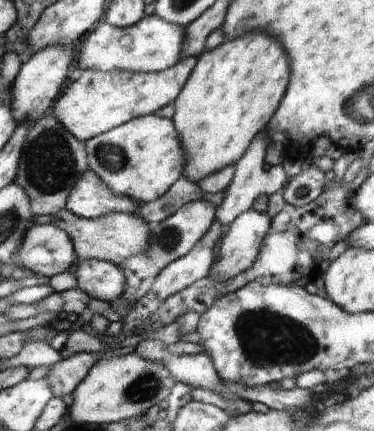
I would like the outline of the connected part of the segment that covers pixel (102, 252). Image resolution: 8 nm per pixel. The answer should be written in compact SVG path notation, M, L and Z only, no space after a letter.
M64 208L53 216L56 219L56 226L68 233L72 239L77 258L105 260L113 265L121 266L132 257L136 257L138 253L144 253L149 249L151 226L138 219L136 215L110 213L108 217L88 220L76 217L74 213Z

